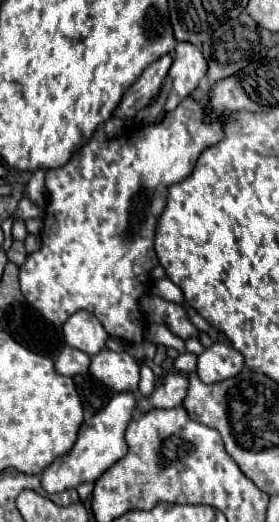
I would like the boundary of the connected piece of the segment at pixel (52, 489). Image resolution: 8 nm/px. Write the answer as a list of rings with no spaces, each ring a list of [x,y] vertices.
[[[132,392],[116,394],[106,408],[96,412],[88,422],[82,424],[72,452],[54,460],[40,474],[42,488],[48,494],[58,494],[58,492],[64,492],[64,490],[70,490],[70,488],[78,488],[84,482],[96,482],[96,478],[106,468],[110,468],[116,460],[120,460],[126,454],[128,446],[126,446],[126,440],[124,440],[124,430],[126,430],[130,418],[132,418],[134,408],[136,408],[136,396]]]

